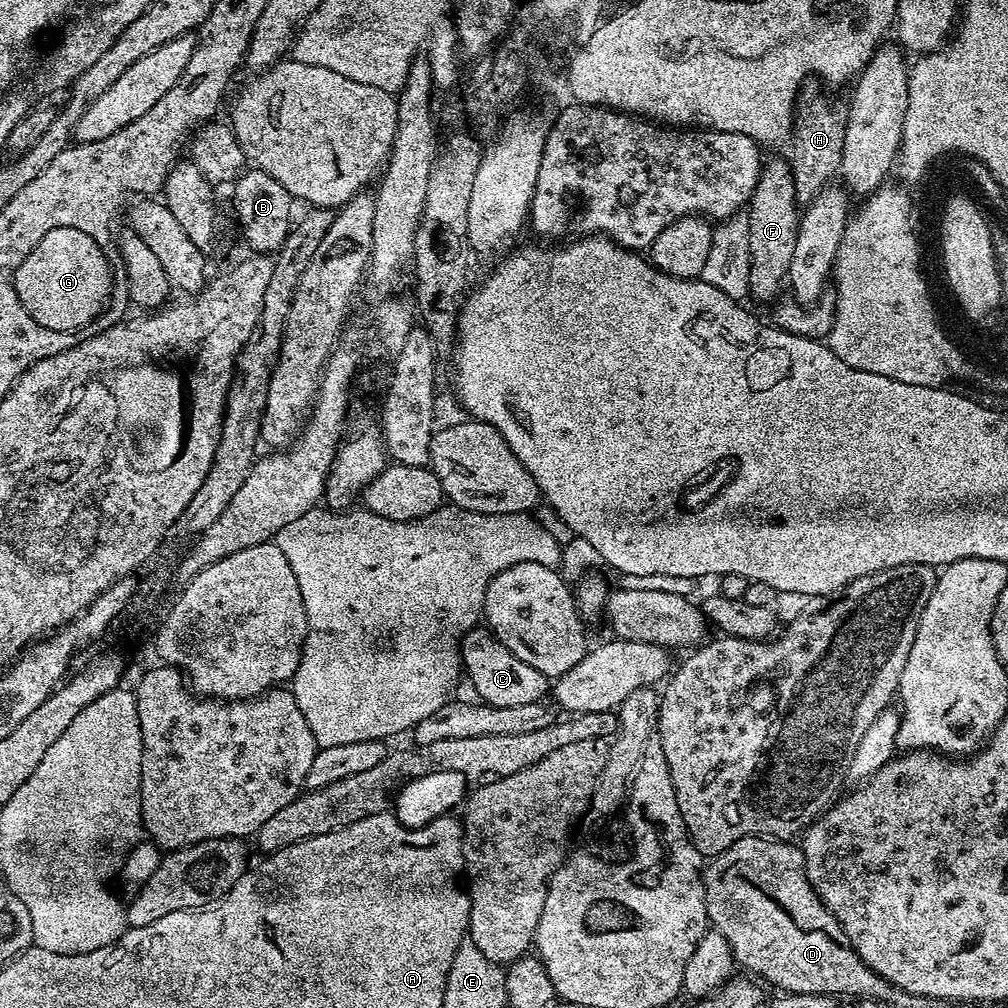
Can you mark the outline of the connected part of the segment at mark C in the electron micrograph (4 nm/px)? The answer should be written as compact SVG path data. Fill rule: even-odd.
M477 626L466 632L460 641L460 657L463 673L469 678L477 696L483 703L495 708L517 708L522 705L541 703L550 692L550 680L528 663L522 662L506 649L485 627Z

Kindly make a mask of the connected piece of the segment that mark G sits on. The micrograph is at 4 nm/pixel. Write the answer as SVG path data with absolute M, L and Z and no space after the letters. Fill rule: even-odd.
M55 227L13 272L12 285L28 316L51 332L72 334L100 310L108 290L110 272L103 247L76 227Z

